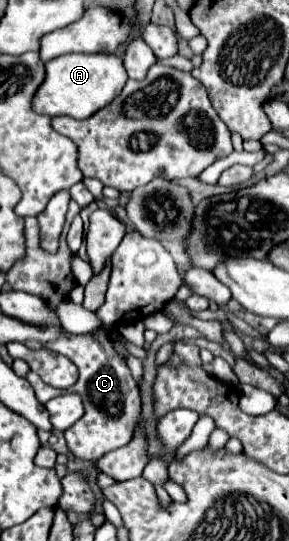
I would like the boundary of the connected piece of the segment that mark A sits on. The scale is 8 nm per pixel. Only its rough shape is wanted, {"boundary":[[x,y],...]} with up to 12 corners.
{"boundary":[[63,54],[33,110],[87,118],[125,86],[117,54]]}

